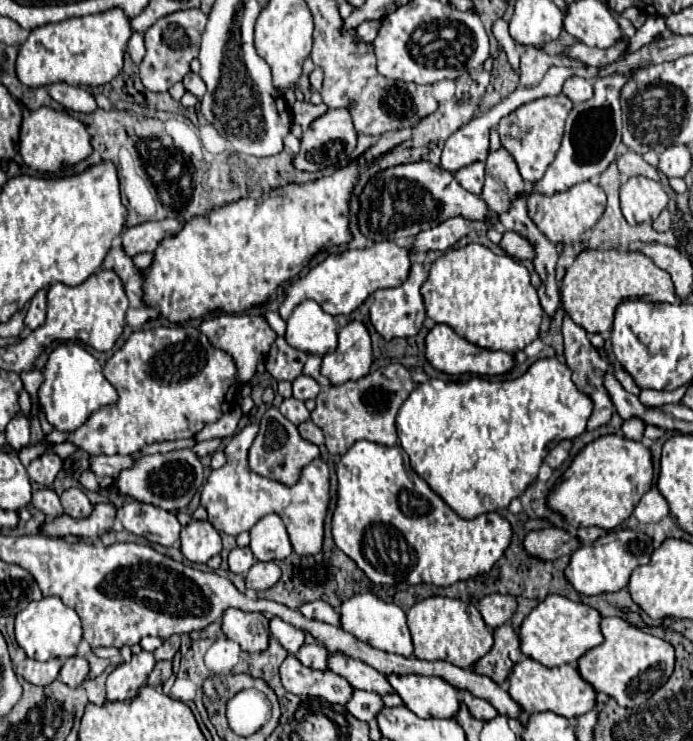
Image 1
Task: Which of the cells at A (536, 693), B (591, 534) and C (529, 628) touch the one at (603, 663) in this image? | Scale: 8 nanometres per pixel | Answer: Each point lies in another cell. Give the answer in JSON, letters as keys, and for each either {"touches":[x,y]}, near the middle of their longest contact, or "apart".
{"A":{"touches":[583,679]},"B":"apart","C":{"touches":[594,646]}}

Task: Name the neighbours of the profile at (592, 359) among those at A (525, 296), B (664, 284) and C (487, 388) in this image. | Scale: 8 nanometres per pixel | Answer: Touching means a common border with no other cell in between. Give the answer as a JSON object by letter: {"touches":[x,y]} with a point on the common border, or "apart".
{"A":"apart","B":{"touches":[577,324]},"C":{"touches":[581,390]}}

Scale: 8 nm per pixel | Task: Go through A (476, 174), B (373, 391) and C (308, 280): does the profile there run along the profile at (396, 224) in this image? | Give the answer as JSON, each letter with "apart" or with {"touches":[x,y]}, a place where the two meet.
{"A":{"touches":[463,186]},"B":"apart","C":{"touches":[384,241]}}

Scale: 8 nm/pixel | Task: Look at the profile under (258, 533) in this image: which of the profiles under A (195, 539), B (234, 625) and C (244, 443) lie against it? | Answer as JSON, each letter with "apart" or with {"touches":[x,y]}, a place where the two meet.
{"A":"apart","B":"apart","C":{"touches":[283,524]}}

